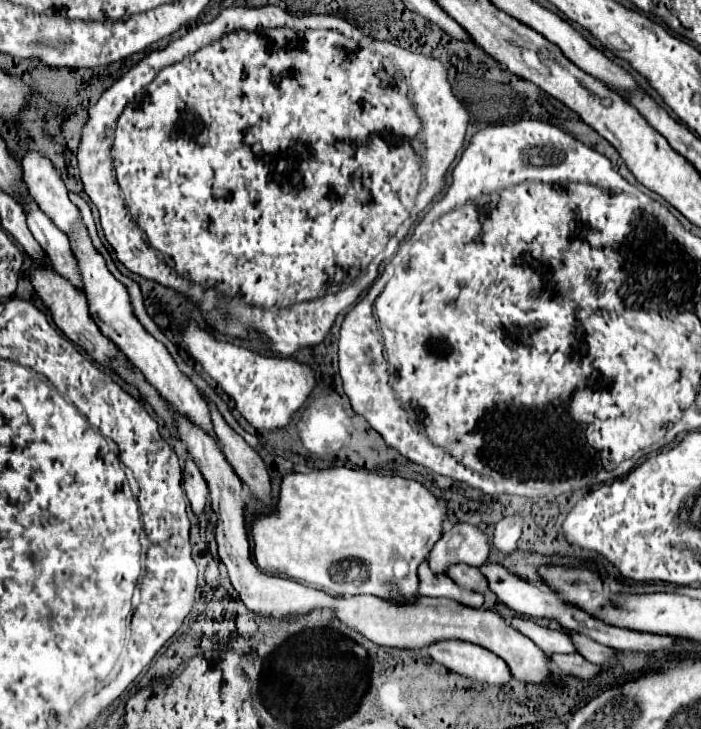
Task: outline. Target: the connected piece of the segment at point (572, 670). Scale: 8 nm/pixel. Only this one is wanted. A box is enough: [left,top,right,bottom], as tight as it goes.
[549,653,599,679]

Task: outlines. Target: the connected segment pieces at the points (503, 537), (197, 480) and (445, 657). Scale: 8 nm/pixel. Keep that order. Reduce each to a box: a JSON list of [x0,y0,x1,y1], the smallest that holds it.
[[493,515,523,555],[183,459,209,515],[429,641,511,685]]

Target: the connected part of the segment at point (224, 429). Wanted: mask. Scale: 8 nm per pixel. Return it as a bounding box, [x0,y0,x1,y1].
[203,395,271,507]

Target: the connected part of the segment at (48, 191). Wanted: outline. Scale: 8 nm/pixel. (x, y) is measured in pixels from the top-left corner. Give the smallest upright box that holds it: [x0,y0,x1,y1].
[23,153,81,233]

